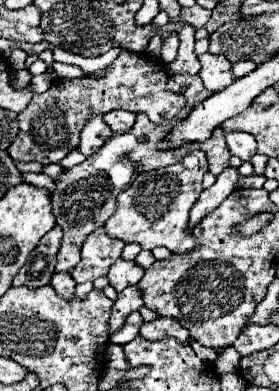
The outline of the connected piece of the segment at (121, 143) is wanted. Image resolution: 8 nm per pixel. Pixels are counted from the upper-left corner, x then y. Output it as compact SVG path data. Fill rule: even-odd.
M138 113L136 115L136 125L130 131L120 133L120 135L112 135L104 143L104 147L100 147L94 155L88 157L88 161L76 165L72 169L66 169L60 177L54 179L56 187L50 195L50 199L52 199L52 207L54 207L56 225L64 231L62 245L60 245L60 251L56 255L56 271L70 271L80 261L80 245L84 243L84 239L92 231L100 229L108 221L108 217L114 215L116 197L124 189L128 189L132 179L136 177L136 165L130 161L130 157L140 159L140 173L142 173L142 171L152 171L152 169L158 169L158 167L168 167L172 163L178 163L190 151L200 149L208 155L212 175L220 175L228 167L230 151L228 151L228 145L224 141L222 131L212 133L212 137L204 143L188 143L188 145L184 145L180 149L174 149L174 151L158 151L156 149L158 141L162 141L162 137L166 137L166 133L170 129L172 129L170 125L168 127L166 125L156 125L148 117L144 117L144 113ZM156 159L160 159L160 165L158 165Z

